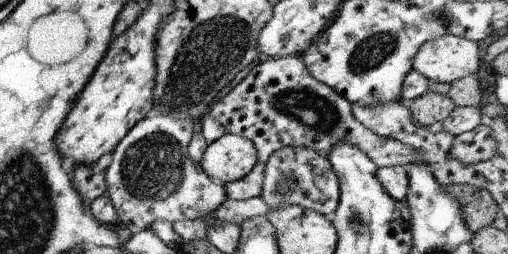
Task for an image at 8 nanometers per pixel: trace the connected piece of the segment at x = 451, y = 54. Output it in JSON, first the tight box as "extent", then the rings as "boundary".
{"extent":[413,35,480,83],"boundary":[[[452,35],[424,43],[415,56],[413,70],[432,83],[457,82],[477,74],[480,67],[480,49],[476,42]]]}

